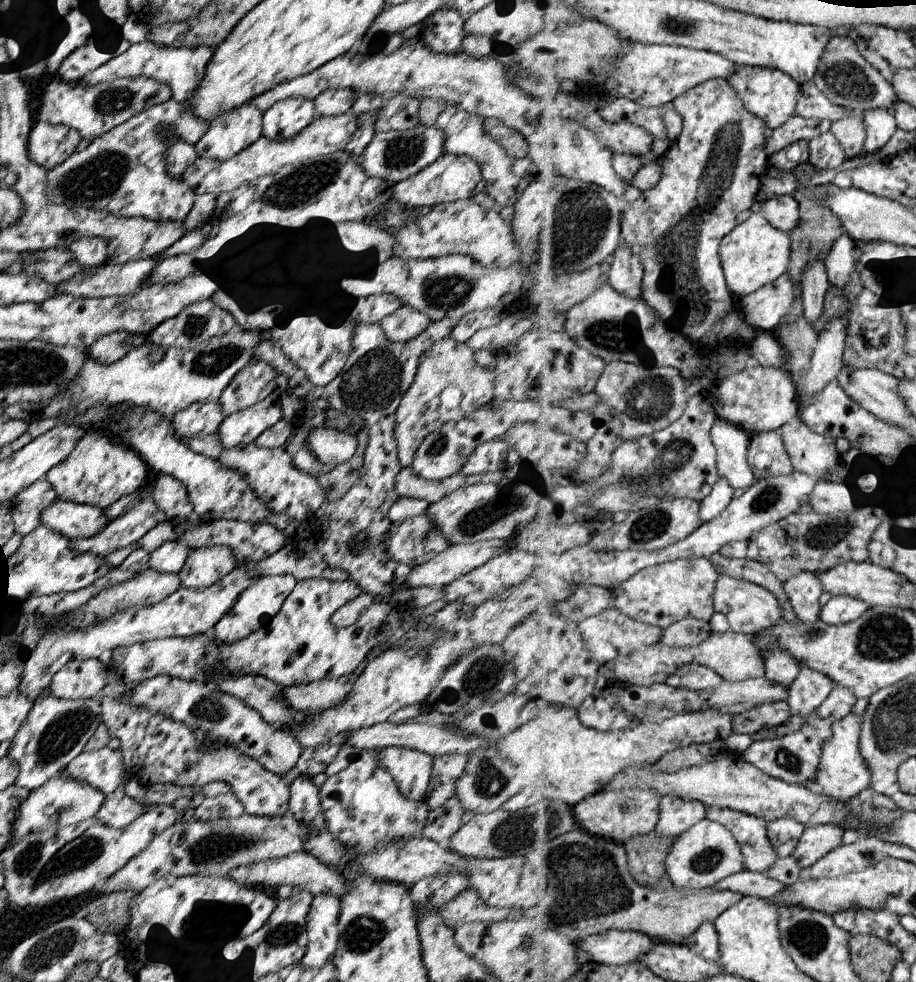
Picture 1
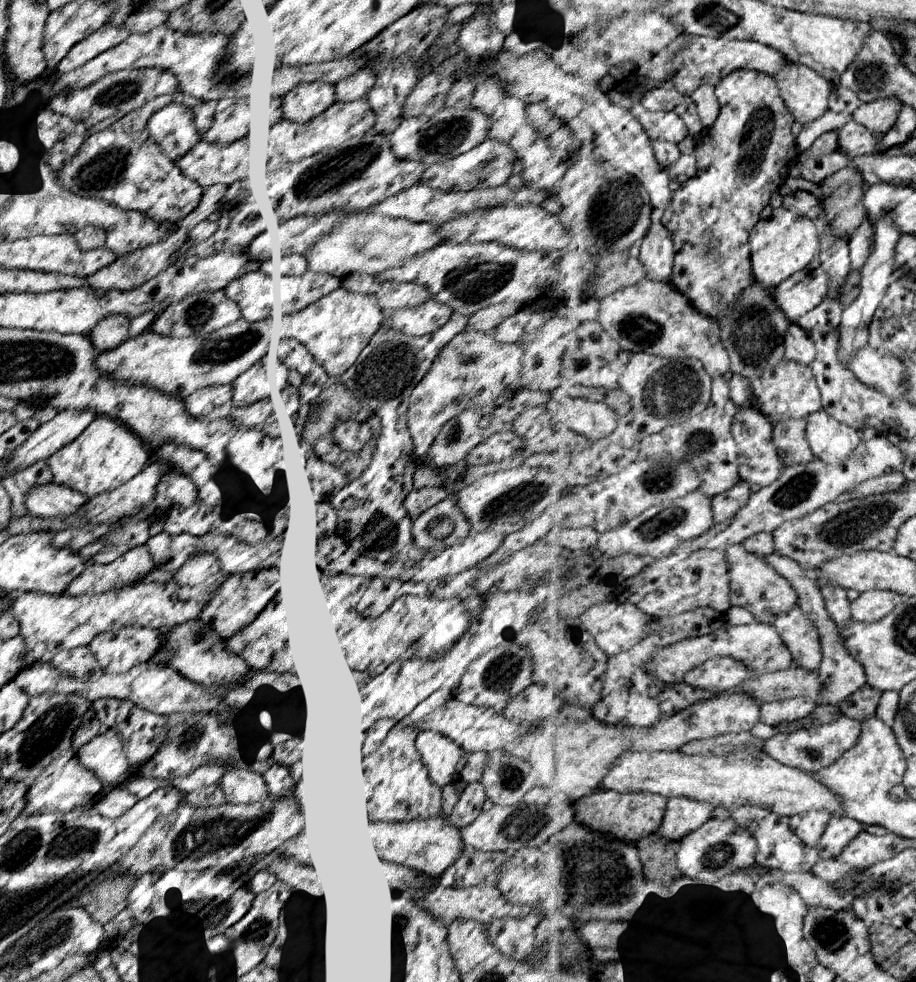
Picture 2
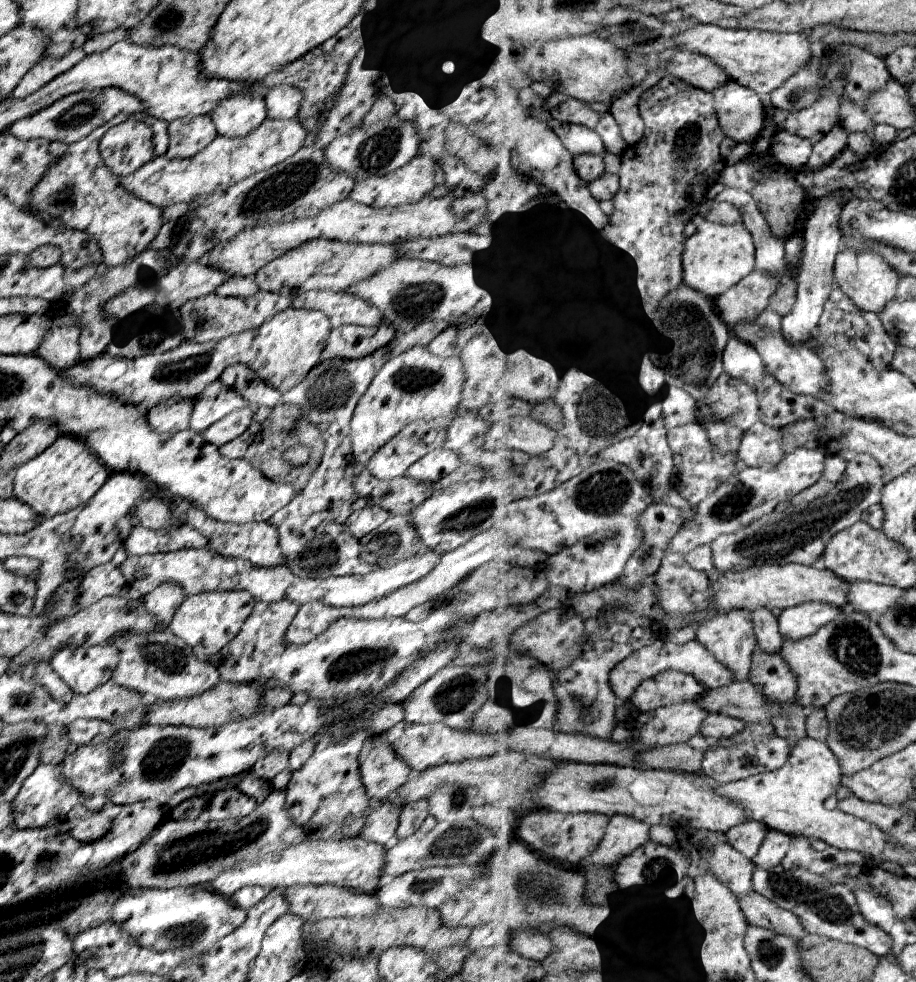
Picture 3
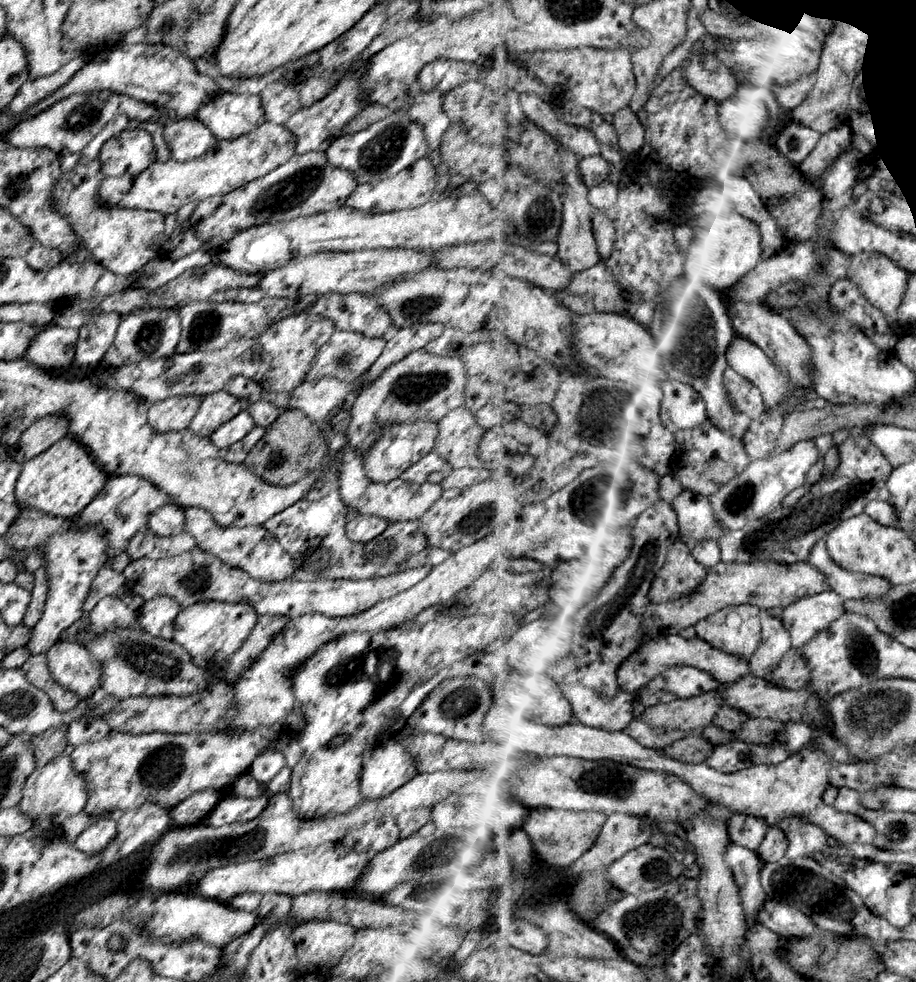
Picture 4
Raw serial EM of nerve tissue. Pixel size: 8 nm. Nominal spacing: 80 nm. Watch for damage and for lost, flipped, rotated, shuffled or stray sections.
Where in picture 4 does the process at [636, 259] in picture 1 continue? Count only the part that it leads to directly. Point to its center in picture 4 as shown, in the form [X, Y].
[578, 247]

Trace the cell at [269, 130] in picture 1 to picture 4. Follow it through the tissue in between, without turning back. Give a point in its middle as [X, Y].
[229, 116]

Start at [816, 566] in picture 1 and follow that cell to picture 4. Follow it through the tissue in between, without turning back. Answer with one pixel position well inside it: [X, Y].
[788, 535]

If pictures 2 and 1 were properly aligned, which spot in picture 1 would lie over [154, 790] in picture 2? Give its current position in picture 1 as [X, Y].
[166, 799]

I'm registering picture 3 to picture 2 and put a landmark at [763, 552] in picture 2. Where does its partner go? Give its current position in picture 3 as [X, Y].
[698, 566]

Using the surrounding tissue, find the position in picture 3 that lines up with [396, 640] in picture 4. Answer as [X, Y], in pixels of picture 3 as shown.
[398, 634]

